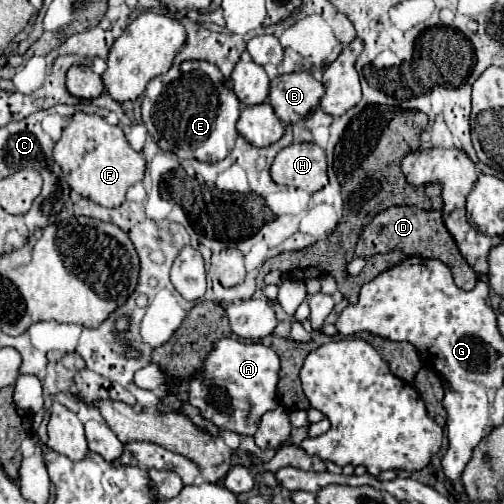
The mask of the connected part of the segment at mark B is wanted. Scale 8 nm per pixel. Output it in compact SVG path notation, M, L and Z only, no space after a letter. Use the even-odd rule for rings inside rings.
M308 71L278 75L270 81L268 103L284 123L298 123L318 107L324 85Z

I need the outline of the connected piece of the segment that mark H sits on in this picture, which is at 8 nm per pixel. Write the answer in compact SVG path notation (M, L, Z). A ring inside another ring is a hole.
M292 143L276 155L270 175L278 185L316 193L328 185L326 153L316 143Z

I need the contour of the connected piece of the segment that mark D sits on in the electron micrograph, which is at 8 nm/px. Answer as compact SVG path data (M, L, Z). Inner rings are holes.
M402 205L402 207L390 207L382 213L378 213L364 227L364 231L358 239L356 255L358 257L372 257L374 253L388 253L392 249L398 249L406 255L418 255L418 257L438 259L438 261L446 263L450 267L452 275L454 275L454 283L464 291L470 291L478 283L476 271L466 263L466 259L462 257L454 237L444 227L440 211L424 211L424 209L418 209L418 207Z

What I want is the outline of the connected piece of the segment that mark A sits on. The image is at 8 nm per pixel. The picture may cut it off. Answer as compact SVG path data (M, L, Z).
M222 337L210 349L210 355L204 361L204 369L196 371L190 379L188 401L206 421L214 423L218 429L236 431L238 435L254 435L260 417L266 411L278 407L278 371L280 359L274 349L256 341Z

